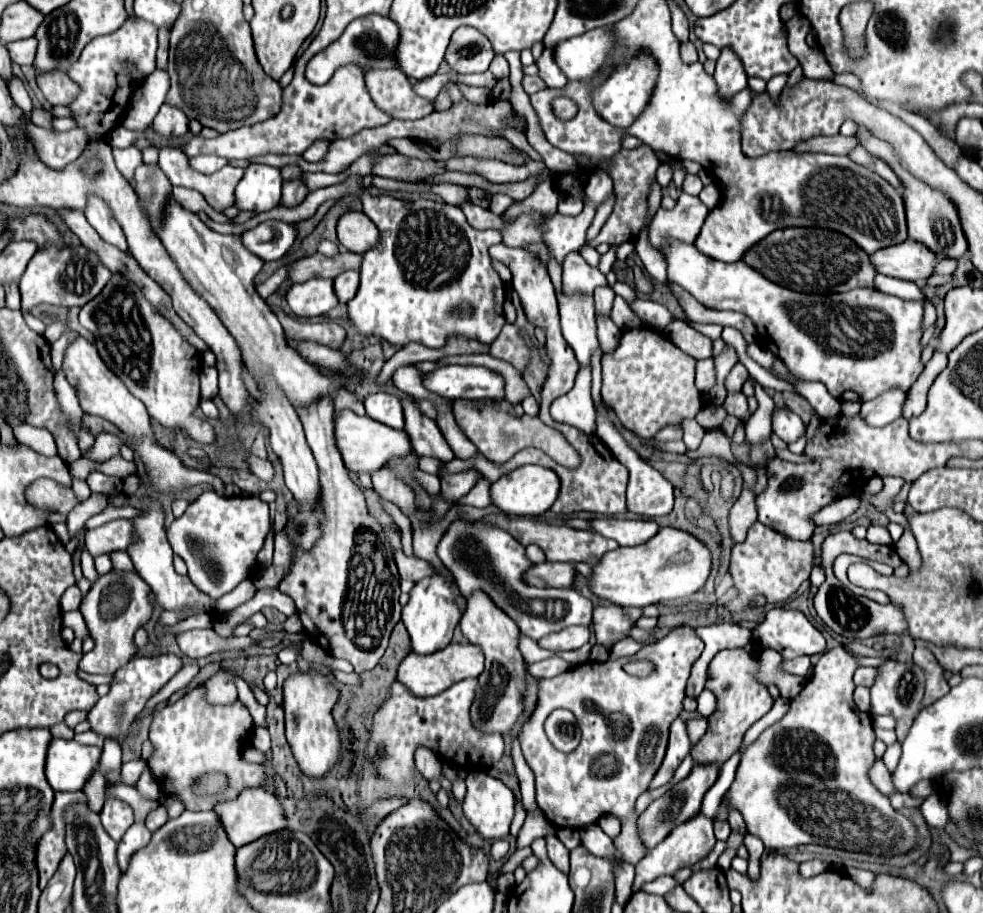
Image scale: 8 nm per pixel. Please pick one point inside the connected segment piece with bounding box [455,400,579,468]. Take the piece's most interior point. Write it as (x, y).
(497, 436)

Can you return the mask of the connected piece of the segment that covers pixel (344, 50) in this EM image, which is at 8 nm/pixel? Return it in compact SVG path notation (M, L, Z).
M379 14L361 16L345 28L343 36L337 42L333 42L327 50L311 58L307 66L307 80L313 84L325 84L333 76L333 72L347 62L355 62L363 68L395 68L397 40L399 40L399 26L395 26L391 18L385 18Z

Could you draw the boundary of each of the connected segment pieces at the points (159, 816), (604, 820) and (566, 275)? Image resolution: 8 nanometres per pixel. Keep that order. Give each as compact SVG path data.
M161 804L157 810L153 810L153 812L147 816L147 828L149 828L151 832L155 832L155 830L161 828L167 820L169 820L169 816L167 816L167 808Z
M601 816L601 818L597 820L597 824L599 824L601 830L603 830L607 836L611 836L611 838L615 838L615 836L619 834L619 830L621 830L619 818L615 818L615 816Z
M569 252L563 260L563 290L565 292L585 292L593 294L597 286L607 286L605 276L593 276L593 266L589 266L579 252Z

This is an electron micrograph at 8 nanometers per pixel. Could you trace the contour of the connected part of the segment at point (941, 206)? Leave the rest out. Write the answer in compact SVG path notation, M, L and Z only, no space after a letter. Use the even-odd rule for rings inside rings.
M863 126L859 128L857 134L863 138L863 146L865 146L875 158L887 162L887 164L891 166L891 170L893 170L893 172L899 176L899 180L901 180L901 188L903 188L903 194L901 194L901 196L903 196L905 214L907 214L909 238L927 244L927 248L933 250L933 252L937 254L937 258L945 258L945 256L947 256L947 258L959 258L959 256L963 256L963 252L967 250L967 238L965 238L965 234L963 234L963 228L961 228L961 222L959 222L959 212L957 212L955 204L951 202L951 198L949 198L945 192L941 192L941 190L929 186L929 184L921 182L921 180L915 178L911 172L907 172L907 170L901 166L901 162L899 162L895 150L893 150L893 146L891 146L889 142L883 142L883 140L879 140L879 138L869 136L869 130L863 128Z

